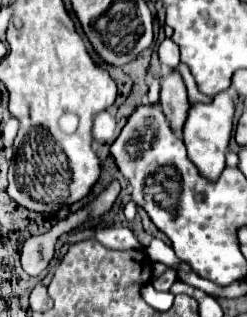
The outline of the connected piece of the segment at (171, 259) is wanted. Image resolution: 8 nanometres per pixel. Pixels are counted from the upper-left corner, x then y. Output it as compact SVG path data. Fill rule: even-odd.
M154 238L150 242L150 246L146 248L146 254L152 262L164 262L168 266L178 266L178 258L176 258L174 250L158 238Z

